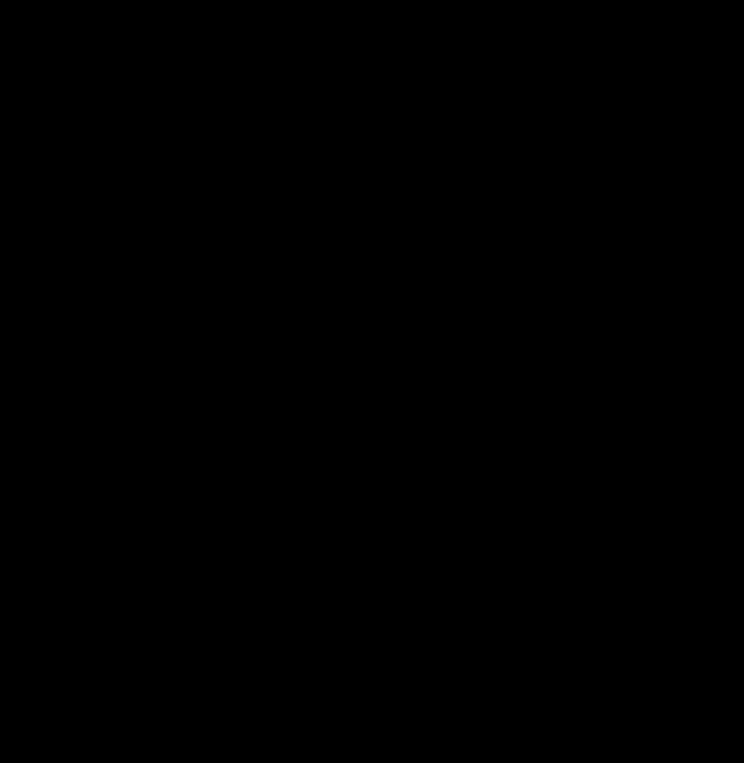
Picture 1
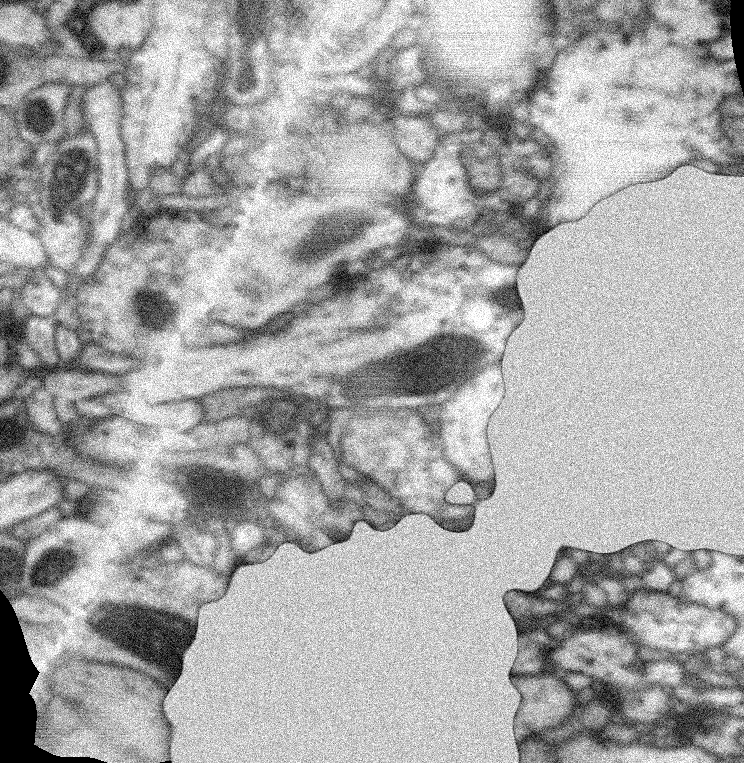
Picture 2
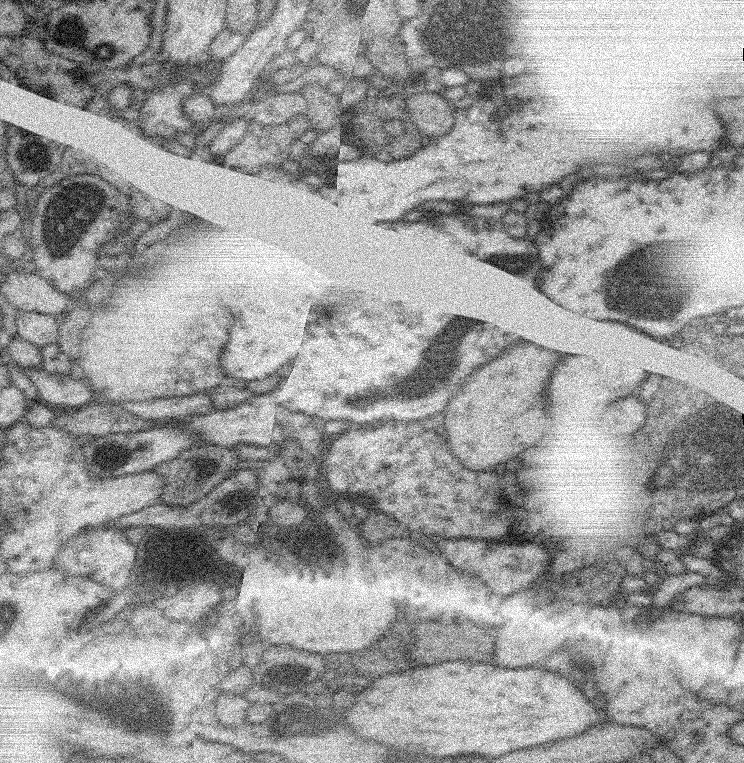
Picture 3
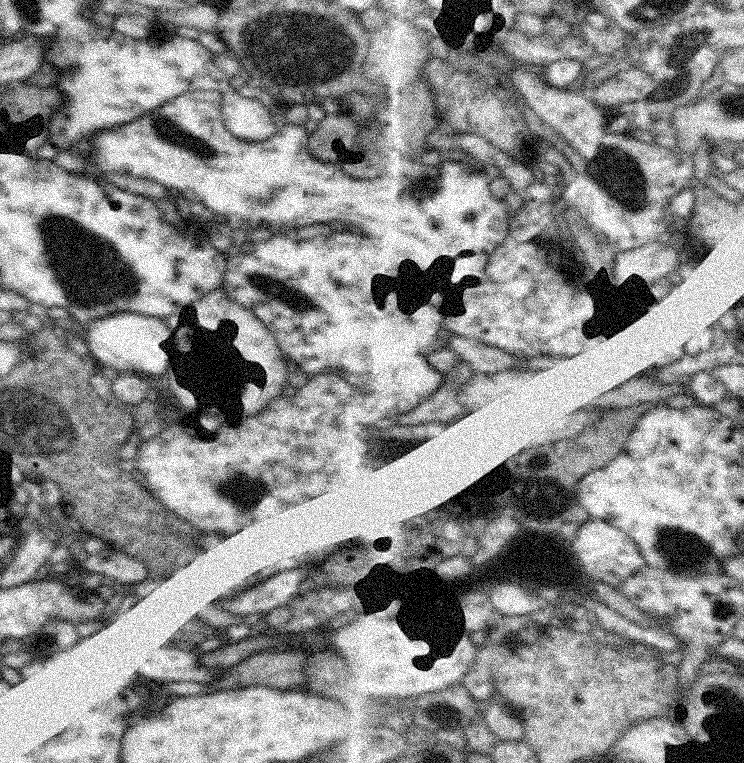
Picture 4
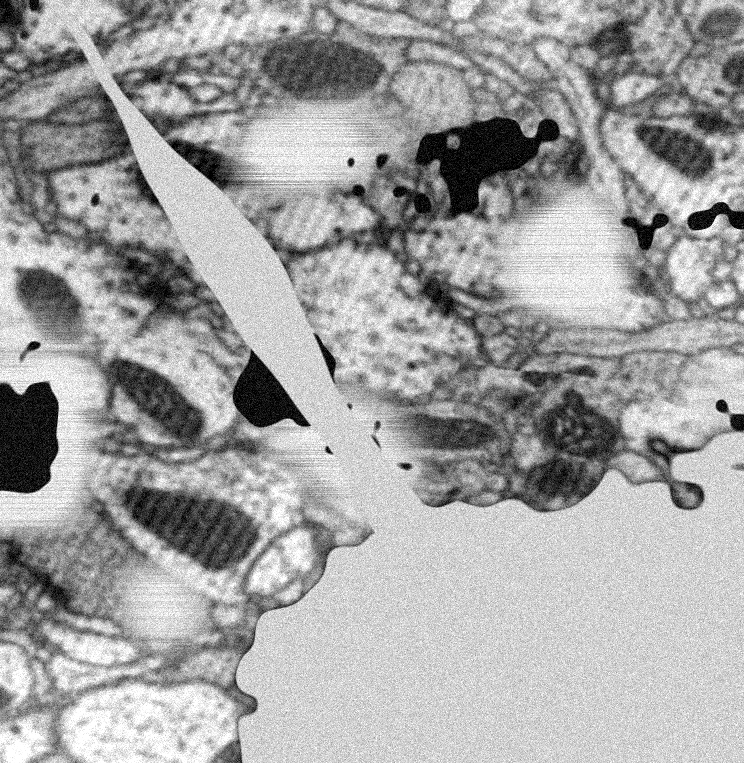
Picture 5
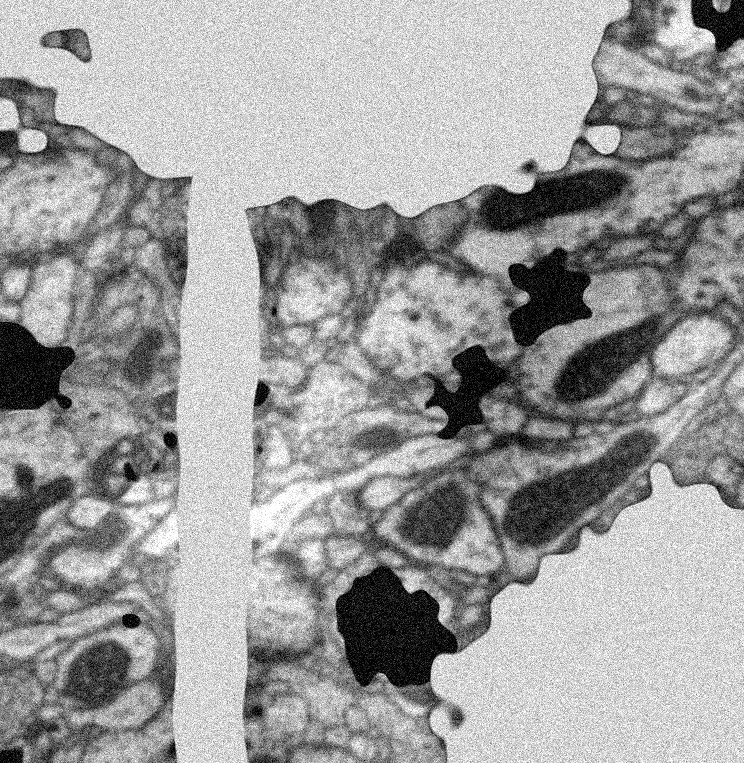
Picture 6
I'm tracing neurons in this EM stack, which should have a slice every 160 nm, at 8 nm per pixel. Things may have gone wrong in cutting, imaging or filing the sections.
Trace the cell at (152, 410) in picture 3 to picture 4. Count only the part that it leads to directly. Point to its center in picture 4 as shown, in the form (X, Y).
(489, 360)

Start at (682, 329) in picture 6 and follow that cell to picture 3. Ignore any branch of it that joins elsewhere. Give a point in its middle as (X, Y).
(585, 383)

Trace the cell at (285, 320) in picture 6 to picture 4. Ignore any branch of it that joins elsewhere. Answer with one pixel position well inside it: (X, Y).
(447, 232)

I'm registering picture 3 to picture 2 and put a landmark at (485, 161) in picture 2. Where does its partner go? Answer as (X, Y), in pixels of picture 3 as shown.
(499, 134)

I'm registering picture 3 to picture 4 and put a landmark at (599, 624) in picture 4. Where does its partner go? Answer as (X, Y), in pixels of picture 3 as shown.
(112, 639)

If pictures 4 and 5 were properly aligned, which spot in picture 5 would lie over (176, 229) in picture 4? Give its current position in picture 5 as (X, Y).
(151, 284)

